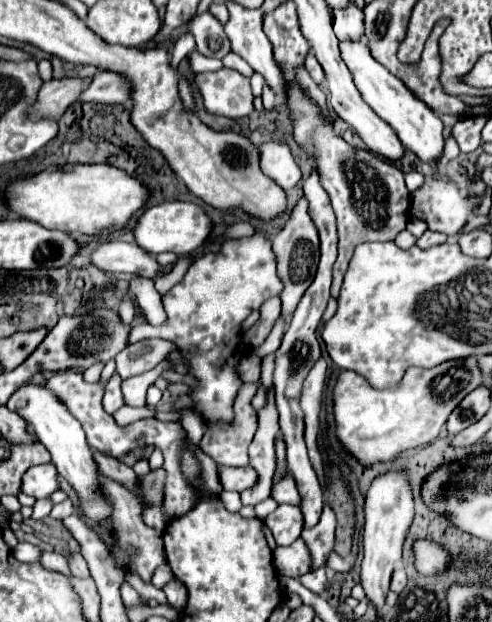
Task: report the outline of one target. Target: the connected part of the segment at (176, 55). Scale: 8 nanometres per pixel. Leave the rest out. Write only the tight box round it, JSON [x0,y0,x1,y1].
[170,33,196,69]

